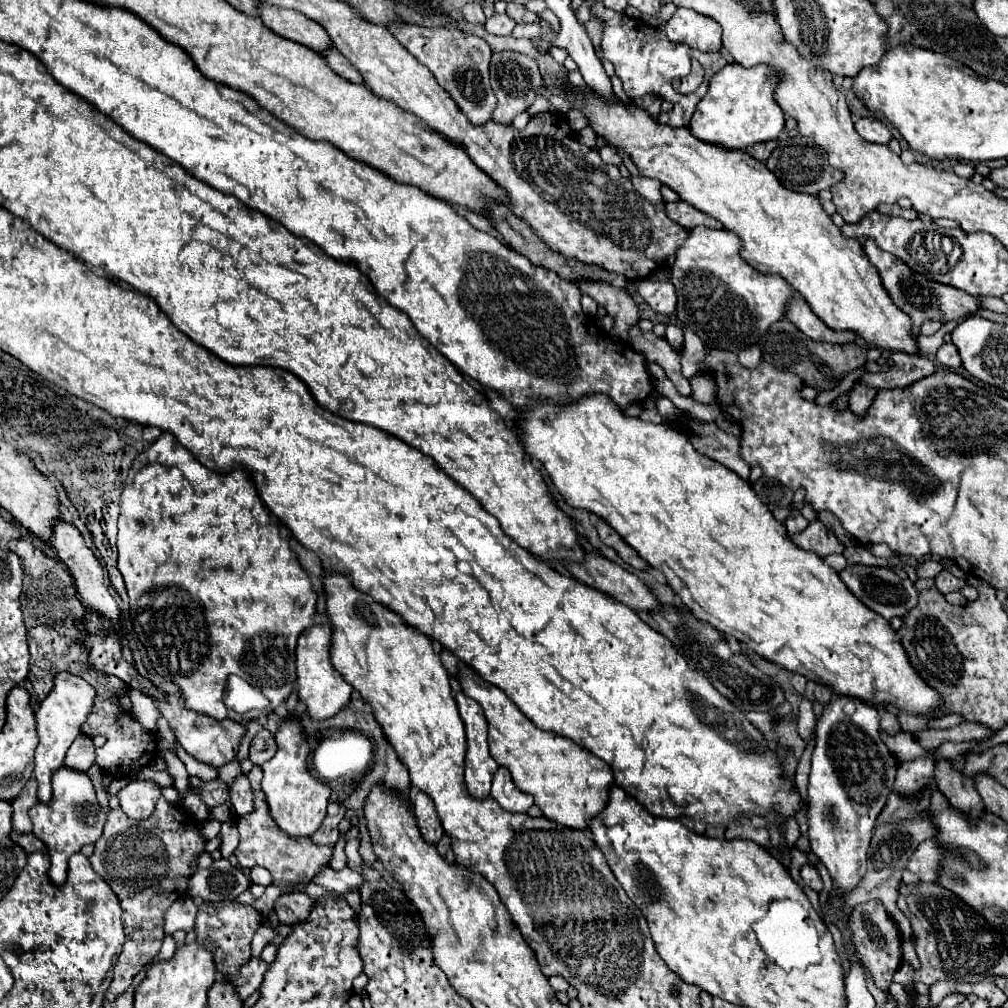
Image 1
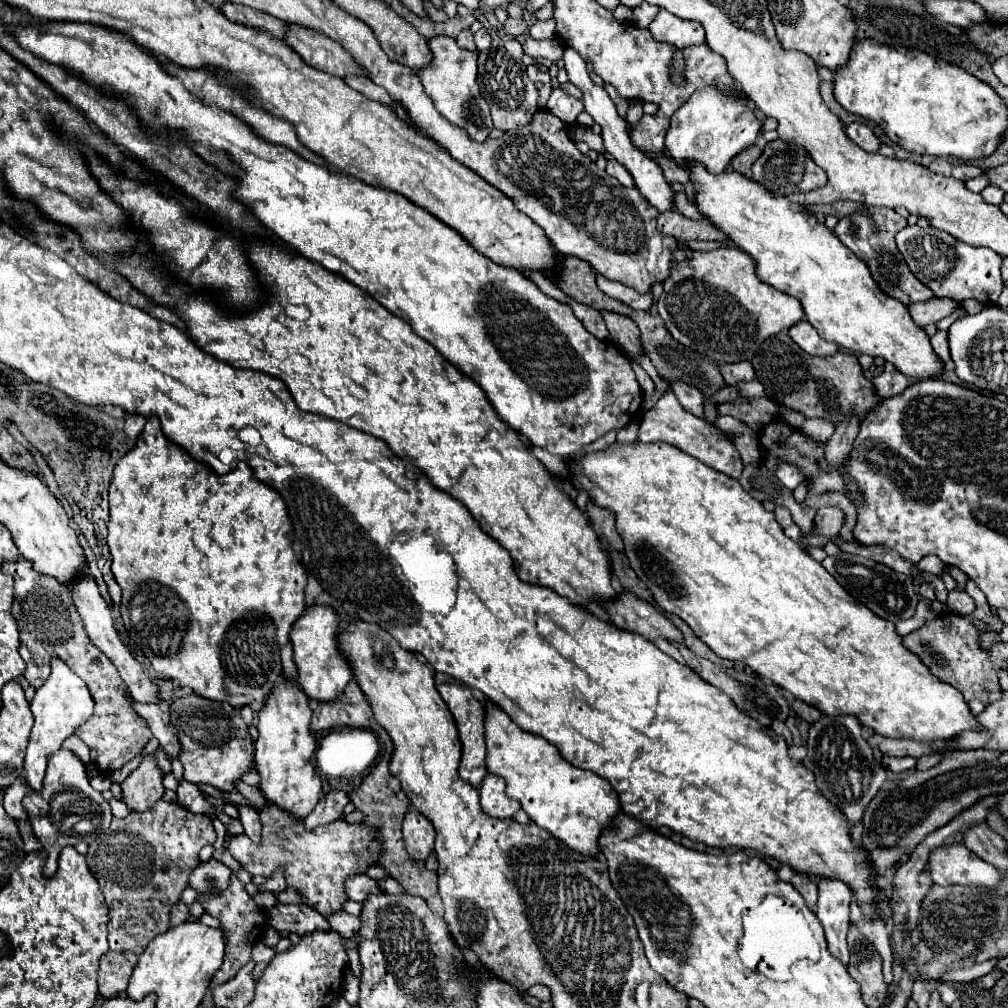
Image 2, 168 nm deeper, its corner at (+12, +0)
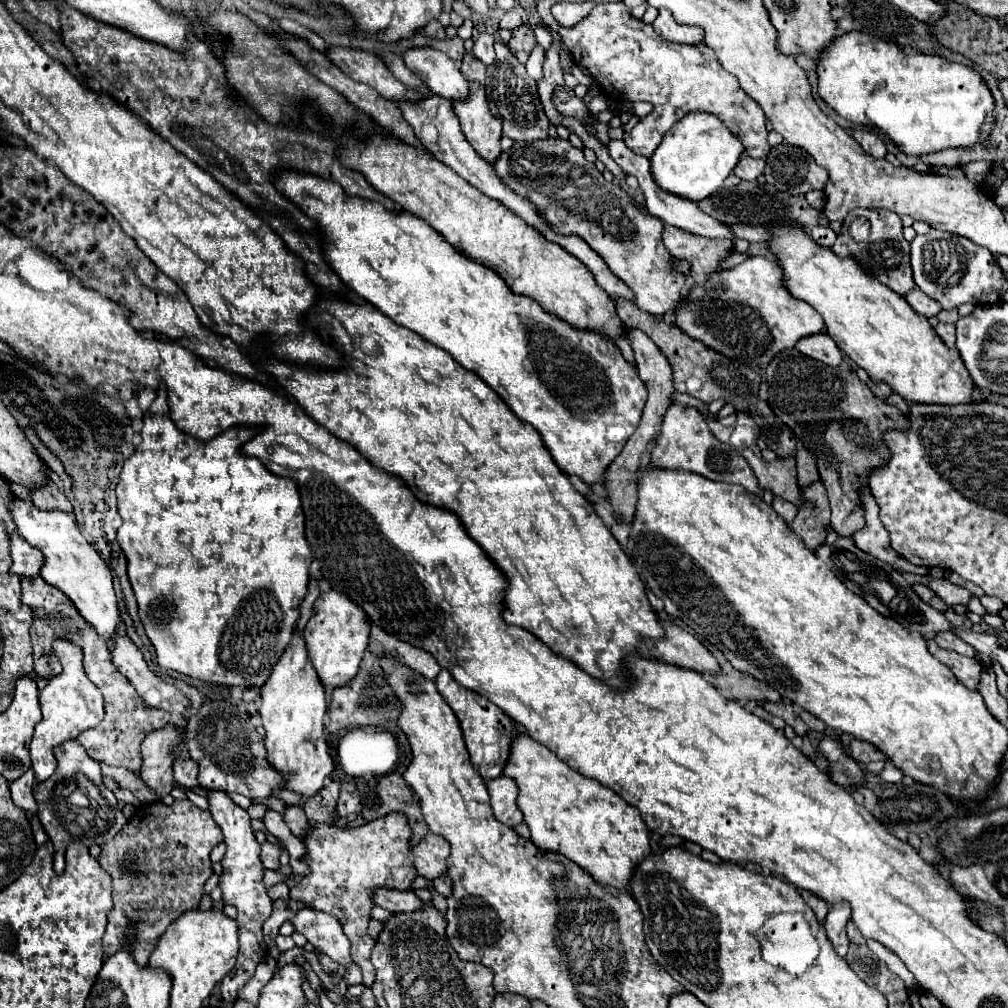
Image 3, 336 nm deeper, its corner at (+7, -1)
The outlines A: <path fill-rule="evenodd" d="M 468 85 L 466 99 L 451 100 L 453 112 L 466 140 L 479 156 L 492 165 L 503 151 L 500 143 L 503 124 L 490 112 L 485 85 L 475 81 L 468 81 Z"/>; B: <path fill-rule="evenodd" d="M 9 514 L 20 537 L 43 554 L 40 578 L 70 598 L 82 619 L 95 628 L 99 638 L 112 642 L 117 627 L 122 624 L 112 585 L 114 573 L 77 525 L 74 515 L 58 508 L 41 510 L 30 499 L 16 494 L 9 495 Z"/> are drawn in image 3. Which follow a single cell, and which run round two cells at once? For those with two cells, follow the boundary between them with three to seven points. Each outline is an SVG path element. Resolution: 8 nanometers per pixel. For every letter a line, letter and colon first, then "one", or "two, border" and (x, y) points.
A: one
B: one

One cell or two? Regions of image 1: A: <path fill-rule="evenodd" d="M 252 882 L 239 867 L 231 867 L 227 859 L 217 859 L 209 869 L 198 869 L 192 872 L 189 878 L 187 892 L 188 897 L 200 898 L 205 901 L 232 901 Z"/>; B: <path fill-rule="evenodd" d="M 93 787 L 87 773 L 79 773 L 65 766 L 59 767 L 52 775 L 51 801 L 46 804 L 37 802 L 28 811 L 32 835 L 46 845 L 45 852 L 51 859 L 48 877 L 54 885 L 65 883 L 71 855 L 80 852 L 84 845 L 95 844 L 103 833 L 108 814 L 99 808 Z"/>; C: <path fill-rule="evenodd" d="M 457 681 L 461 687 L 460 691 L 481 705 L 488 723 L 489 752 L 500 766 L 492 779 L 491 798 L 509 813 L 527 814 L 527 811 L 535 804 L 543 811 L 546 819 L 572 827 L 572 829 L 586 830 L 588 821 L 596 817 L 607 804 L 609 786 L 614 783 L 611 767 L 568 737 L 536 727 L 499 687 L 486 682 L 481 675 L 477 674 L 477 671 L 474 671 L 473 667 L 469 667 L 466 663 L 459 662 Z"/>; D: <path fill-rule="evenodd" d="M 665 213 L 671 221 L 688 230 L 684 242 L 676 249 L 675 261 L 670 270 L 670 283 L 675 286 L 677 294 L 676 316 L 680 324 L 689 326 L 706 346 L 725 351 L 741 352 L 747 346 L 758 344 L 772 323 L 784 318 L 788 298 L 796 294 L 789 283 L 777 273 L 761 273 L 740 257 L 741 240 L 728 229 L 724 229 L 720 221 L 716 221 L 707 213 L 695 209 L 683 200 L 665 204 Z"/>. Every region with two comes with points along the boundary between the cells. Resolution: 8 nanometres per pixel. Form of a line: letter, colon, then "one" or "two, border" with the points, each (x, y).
A: one
B: one
C: two, border (500, 766), (502, 765), (510, 773), (512, 780), (519, 788), (533, 798), (534, 803)
D: two, border (722, 228), (699, 225), (688, 230)

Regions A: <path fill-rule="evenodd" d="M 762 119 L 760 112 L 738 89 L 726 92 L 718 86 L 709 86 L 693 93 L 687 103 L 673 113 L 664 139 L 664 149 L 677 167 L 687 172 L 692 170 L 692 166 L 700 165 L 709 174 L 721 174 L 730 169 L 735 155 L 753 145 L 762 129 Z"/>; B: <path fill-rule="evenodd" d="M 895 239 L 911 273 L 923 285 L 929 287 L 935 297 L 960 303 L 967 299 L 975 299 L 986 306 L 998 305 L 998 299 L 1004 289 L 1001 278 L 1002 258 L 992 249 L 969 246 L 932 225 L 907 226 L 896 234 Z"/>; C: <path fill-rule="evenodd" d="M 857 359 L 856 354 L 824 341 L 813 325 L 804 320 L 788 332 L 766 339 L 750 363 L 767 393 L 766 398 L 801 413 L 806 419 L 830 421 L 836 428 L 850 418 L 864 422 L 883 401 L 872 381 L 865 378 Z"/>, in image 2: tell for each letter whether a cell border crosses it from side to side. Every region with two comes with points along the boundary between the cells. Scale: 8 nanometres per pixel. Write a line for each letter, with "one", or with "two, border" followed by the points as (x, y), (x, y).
A: one
B: one
C: two, border (788, 332), (789, 336), (809, 354), (829, 356), (841, 349)

